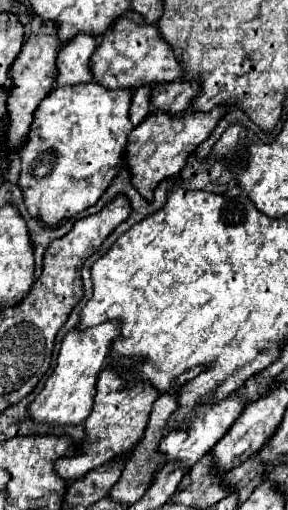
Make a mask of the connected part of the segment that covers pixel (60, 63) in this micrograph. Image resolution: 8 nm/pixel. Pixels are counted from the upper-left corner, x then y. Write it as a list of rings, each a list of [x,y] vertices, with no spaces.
[[[78,35],[66,47],[62,47],[56,59],[58,75],[56,75],[56,83],[52,89],[64,87],[64,85],[90,83],[92,77],[90,77],[88,65],[96,47],[98,47],[96,39],[90,35]]]

